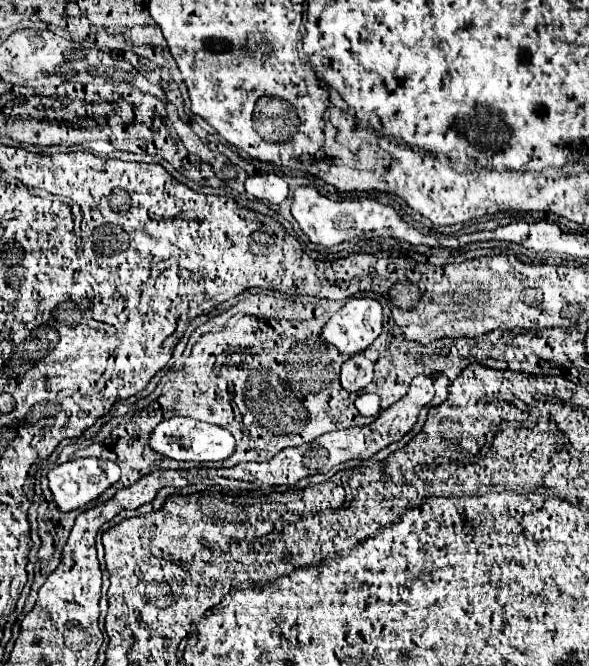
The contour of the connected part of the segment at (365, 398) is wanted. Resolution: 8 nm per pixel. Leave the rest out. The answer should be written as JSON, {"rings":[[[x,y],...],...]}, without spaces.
{"rings":[[[362,393],[358,399],[356,399],[356,407],[362,415],[366,417],[376,417],[380,413],[380,399],[378,395],[374,393]]]}

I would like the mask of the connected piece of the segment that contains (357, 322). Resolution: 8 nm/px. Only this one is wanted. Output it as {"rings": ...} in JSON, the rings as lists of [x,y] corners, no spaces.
{"rings":[[[350,299],[324,325],[322,337],[344,355],[362,353],[382,333],[382,305],[374,299]]]}

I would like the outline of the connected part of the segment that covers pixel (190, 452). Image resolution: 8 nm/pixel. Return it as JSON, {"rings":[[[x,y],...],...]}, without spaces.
{"rings":[[[170,417],[162,423],[156,425],[156,429],[150,433],[148,445],[158,451],[164,457],[170,459],[180,459],[180,461],[222,461],[226,457],[232,455],[234,451],[234,437],[218,425],[210,425],[210,423],[200,423],[200,421],[192,421],[192,417]]]}

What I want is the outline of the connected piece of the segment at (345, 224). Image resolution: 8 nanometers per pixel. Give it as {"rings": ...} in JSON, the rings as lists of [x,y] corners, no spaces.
{"rings":[[[298,187],[294,191],[292,217],[298,221],[300,229],[308,235],[308,239],[322,247],[332,247],[342,241],[350,241],[368,231],[384,231],[386,237],[396,237],[396,239],[402,239],[414,245],[420,241],[420,233],[416,233],[408,223],[404,223],[392,207],[382,205],[374,199],[330,201],[328,197],[318,193],[314,187]]]}

